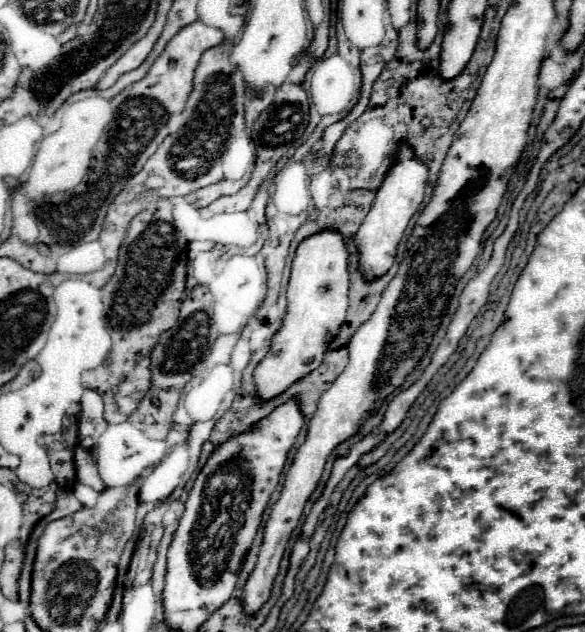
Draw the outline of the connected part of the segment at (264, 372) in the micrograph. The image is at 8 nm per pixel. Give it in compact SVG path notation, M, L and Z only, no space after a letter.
M324 228L318 234L304 238L292 260L292 276L288 284L288 310L280 330L272 338L268 356L254 370L254 382L258 382L258 394L274 398L290 388L298 378L314 370L314 356L324 354L326 346L338 334L346 320L348 308L348 248L340 230Z

